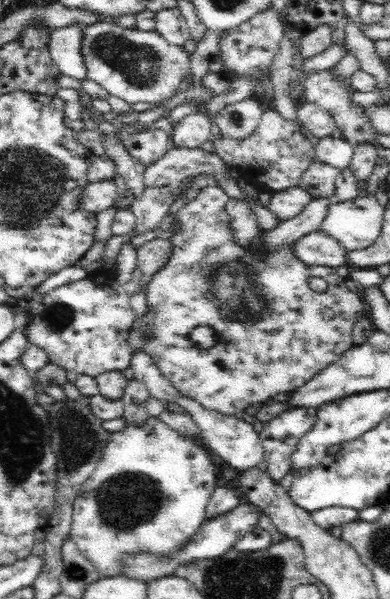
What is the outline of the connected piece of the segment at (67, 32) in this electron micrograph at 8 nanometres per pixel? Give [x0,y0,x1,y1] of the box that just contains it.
[49,23,86,78]

